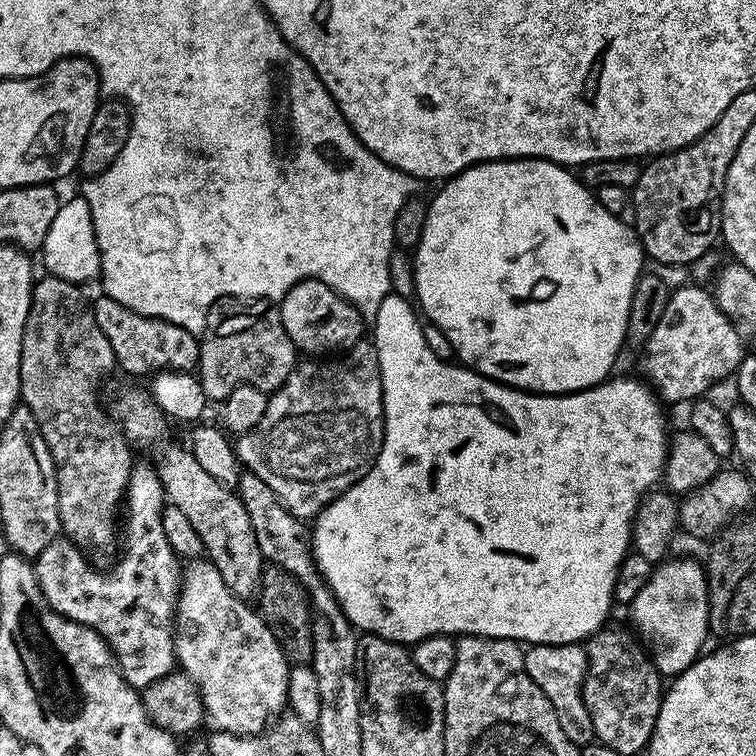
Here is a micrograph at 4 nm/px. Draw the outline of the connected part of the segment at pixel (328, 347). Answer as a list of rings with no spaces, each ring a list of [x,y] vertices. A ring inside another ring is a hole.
[[[320,280],[298,282],[279,301],[278,307],[286,334],[290,334],[297,349],[304,354],[339,353],[361,343],[363,336],[360,335],[366,332],[366,321],[360,311]]]

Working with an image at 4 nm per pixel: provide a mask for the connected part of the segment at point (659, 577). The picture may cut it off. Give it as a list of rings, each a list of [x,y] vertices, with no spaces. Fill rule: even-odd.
[[[668,558],[657,563],[650,582],[646,582],[638,598],[634,598],[630,612],[636,623],[635,631],[661,677],[682,675],[701,655],[700,647],[710,636],[705,569],[692,558]]]

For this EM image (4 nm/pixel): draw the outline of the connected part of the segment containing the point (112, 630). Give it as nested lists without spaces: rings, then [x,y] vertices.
[[[137,463],[128,479],[126,508],[128,504],[128,521],[122,524],[122,544],[124,553],[113,572],[99,572],[88,565],[89,557],[67,538],[57,538],[34,557],[34,567],[38,586],[46,598],[46,602],[58,614],[94,630],[107,642],[120,672],[131,688],[143,690],[177,667],[176,637],[174,621],[176,619],[176,600],[180,597],[180,578],[182,564],[176,552],[166,542],[166,534],[162,531],[162,514],[166,497],[164,487],[158,478],[155,467],[151,463]]]

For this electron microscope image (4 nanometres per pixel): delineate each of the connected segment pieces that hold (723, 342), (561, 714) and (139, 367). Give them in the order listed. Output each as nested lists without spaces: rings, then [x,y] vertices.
[[[692,286],[677,288],[669,295],[662,319],[639,353],[643,379],[668,406],[703,397],[715,380],[729,379],[745,355],[746,341],[717,306],[715,295]]]
[[[534,644],[524,653],[526,674],[534,678],[538,690],[550,698],[550,706],[554,706],[554,714],[558,714],[558,722],[562,726],[566,738],[578,746],[591,744],[594,740],[594,726],[590,722],[590,714],[586,710],[586,702],[582,694],[582,686],[588,669],[588,649],[580,644]]]
[[[97,296],[97,300],[91,301],[94,322],[98,322],[98,330],[106,334],[106,342],[110,342],[110,350],[114,350],[119,371],[147,377],[158,372],[192,372],[199,365],[200,340],[197,333],[182,330],[182,326],[162,318],[138,314],[109,296]]]

